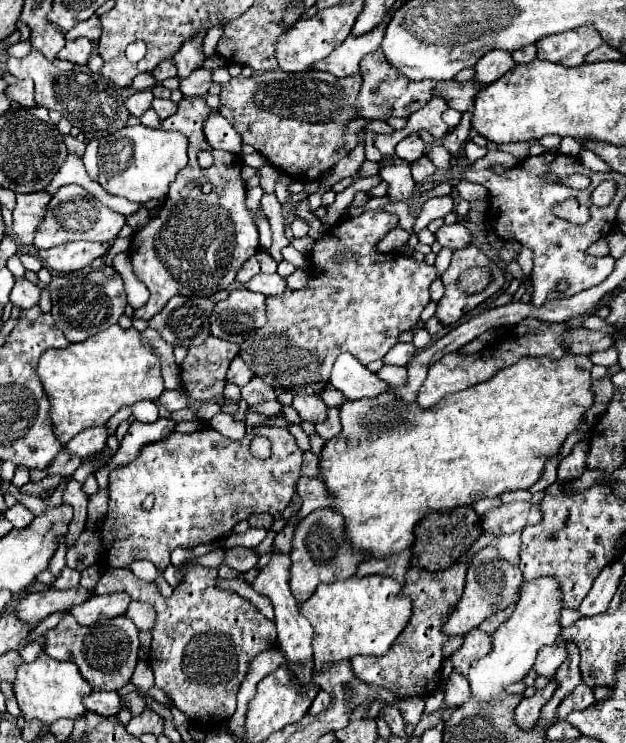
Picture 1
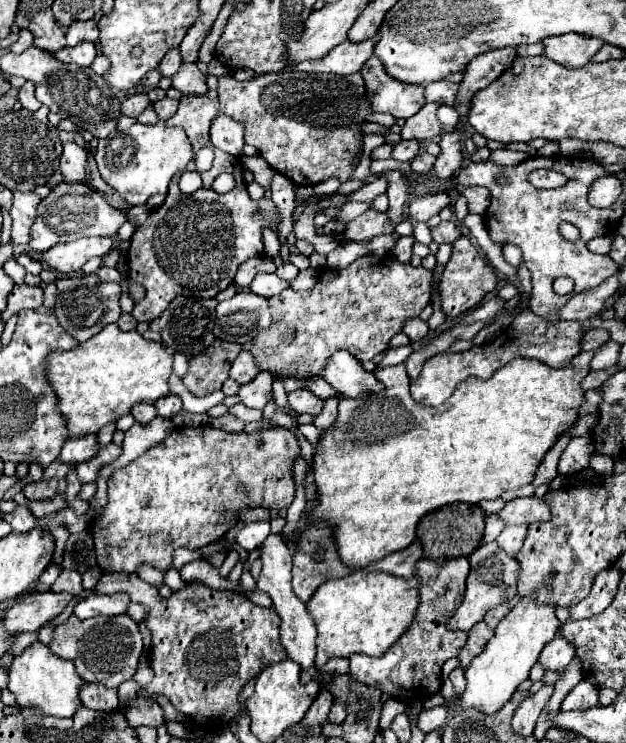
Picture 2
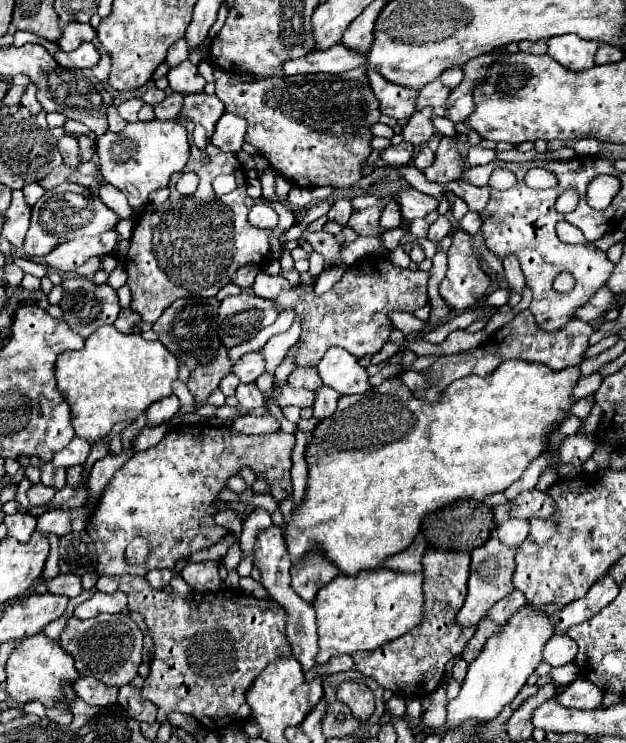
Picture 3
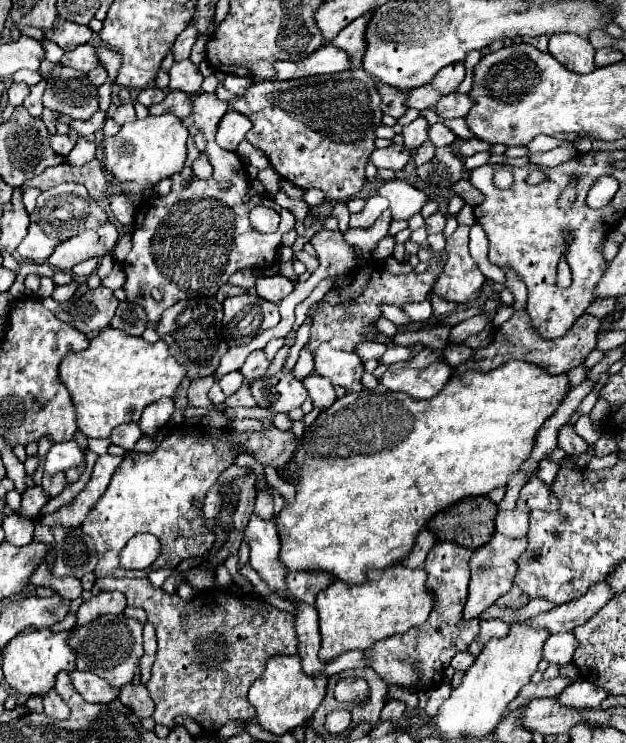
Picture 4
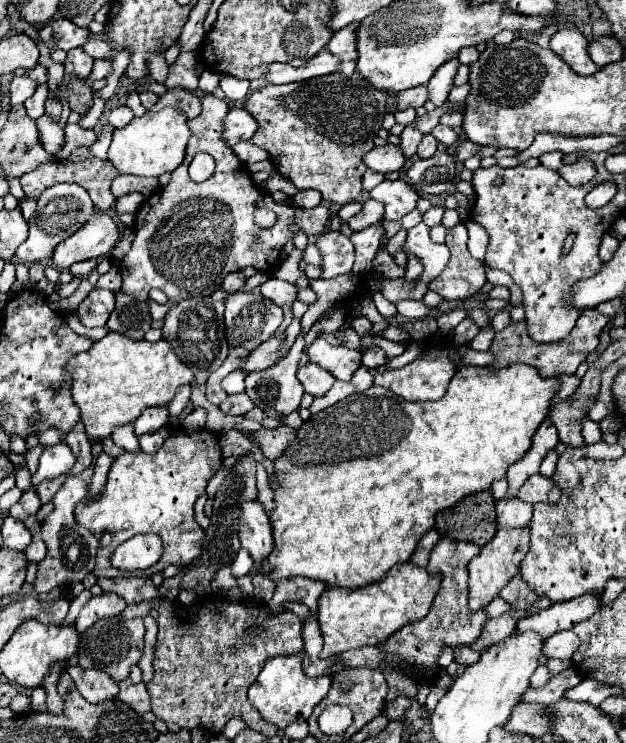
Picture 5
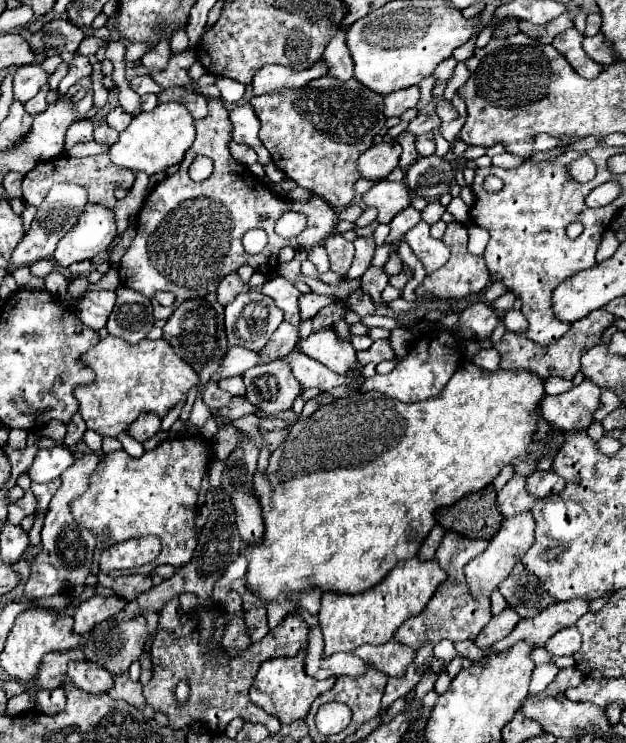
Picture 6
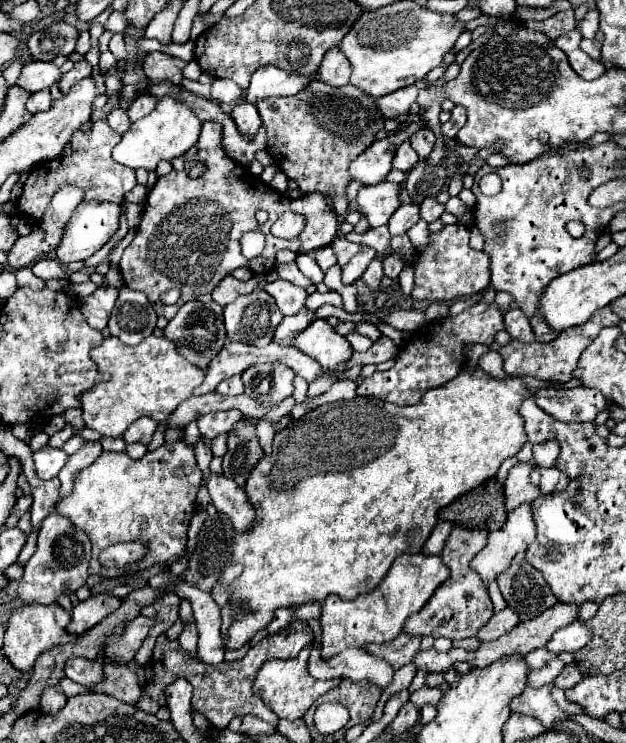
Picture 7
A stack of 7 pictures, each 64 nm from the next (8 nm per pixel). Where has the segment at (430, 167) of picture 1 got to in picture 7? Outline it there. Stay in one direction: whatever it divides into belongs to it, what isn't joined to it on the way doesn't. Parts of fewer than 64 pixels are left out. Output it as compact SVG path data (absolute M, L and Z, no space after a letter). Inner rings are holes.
M422 128L422 130L418 130L416 134L412 134L412 136L408 138L408 142L410 142L410 146L418 152L418 156L420 156L422 160L426 160L426 158L430 156L432 148L434 148L436 136L434 136L434 132L432 132L430 128Z

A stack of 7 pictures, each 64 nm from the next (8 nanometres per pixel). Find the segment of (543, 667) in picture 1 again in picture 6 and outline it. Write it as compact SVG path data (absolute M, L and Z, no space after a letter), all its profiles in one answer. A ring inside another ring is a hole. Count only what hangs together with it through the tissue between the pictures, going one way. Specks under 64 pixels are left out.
M570 626L556 632L544 648L548 648L548 652L554 656L572 656L580 648L580 644L582 644L582 634L578 632L576 626Z

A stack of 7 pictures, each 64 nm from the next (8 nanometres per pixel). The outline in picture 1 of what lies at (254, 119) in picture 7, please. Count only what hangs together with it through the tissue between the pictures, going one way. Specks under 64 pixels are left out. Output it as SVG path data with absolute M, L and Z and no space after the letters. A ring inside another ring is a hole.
M214 112L204 126L206 140L212 148L216 150L226 150L230 154L240 154L242 152L242 138L236 132L236 128L218 112Z

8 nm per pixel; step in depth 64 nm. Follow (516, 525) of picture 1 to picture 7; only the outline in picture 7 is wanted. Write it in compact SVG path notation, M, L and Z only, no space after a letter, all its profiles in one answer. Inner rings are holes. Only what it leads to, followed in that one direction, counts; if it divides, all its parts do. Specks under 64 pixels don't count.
M536 466L536 470L532 472L532 482L536 484L536 486L540 486L540 492L542 494L550 494L550 492L560 492L560 490L564 490L566 486L568 486L568 482L570 482L570 478L564 474L564 472L560 472L558 468L540 468L540 466Z

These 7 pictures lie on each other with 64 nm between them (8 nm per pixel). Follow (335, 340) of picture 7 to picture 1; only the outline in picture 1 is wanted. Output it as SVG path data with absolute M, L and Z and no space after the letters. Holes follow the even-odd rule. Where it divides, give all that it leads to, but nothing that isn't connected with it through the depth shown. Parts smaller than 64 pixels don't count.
M340 354L334 362L330 384L340 390L348 400L374 398L388 388L374 372L360 364L352 354Z

